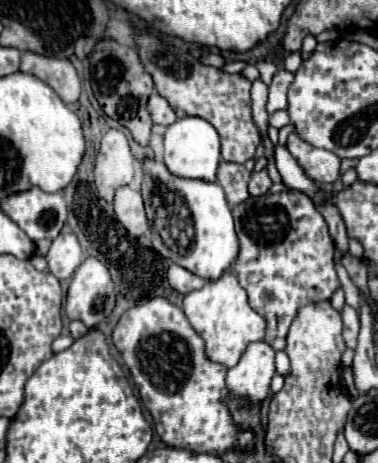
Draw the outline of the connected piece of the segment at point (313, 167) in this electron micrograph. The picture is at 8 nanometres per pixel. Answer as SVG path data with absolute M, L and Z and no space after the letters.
M296 133L288 135L286 149L310 179L320 183L334 183L340 177L340 157L336 153L310 147L310 143L302 141Z

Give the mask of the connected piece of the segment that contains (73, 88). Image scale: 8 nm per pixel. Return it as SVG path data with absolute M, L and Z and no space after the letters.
M24 51L20 71L26 71L48 83L64 103L76 103L80 97L80 79L68 59L44 57L32 51Z

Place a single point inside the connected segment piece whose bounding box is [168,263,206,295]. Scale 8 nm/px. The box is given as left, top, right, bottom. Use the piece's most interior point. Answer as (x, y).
(181, 279)

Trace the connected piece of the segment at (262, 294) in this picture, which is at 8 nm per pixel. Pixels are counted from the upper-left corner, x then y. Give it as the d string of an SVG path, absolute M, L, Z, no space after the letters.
M282 189L248 197L232 207L240 251L232 271L246 289L252 309L266 319L266 337L274 349L284 349L286 333L298 307L330 299L340 287L334 269L334 241L312 199L300 191Z

